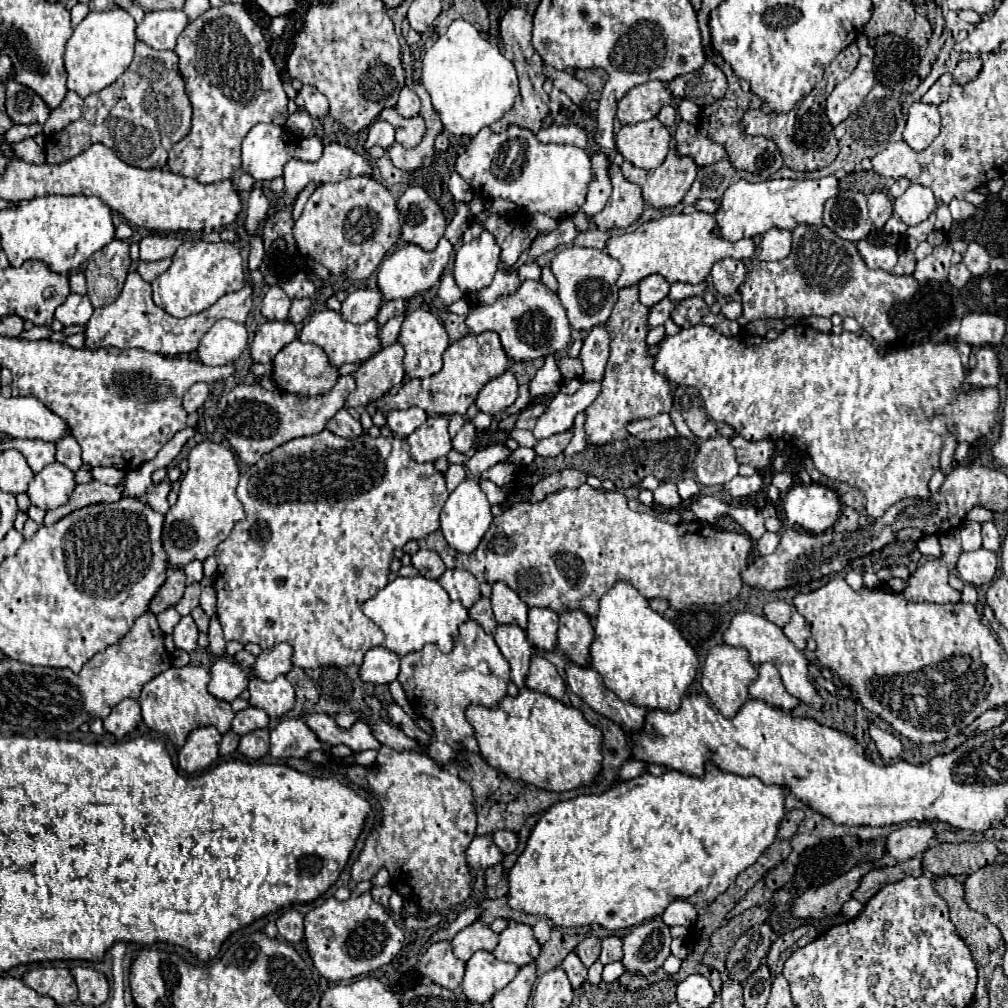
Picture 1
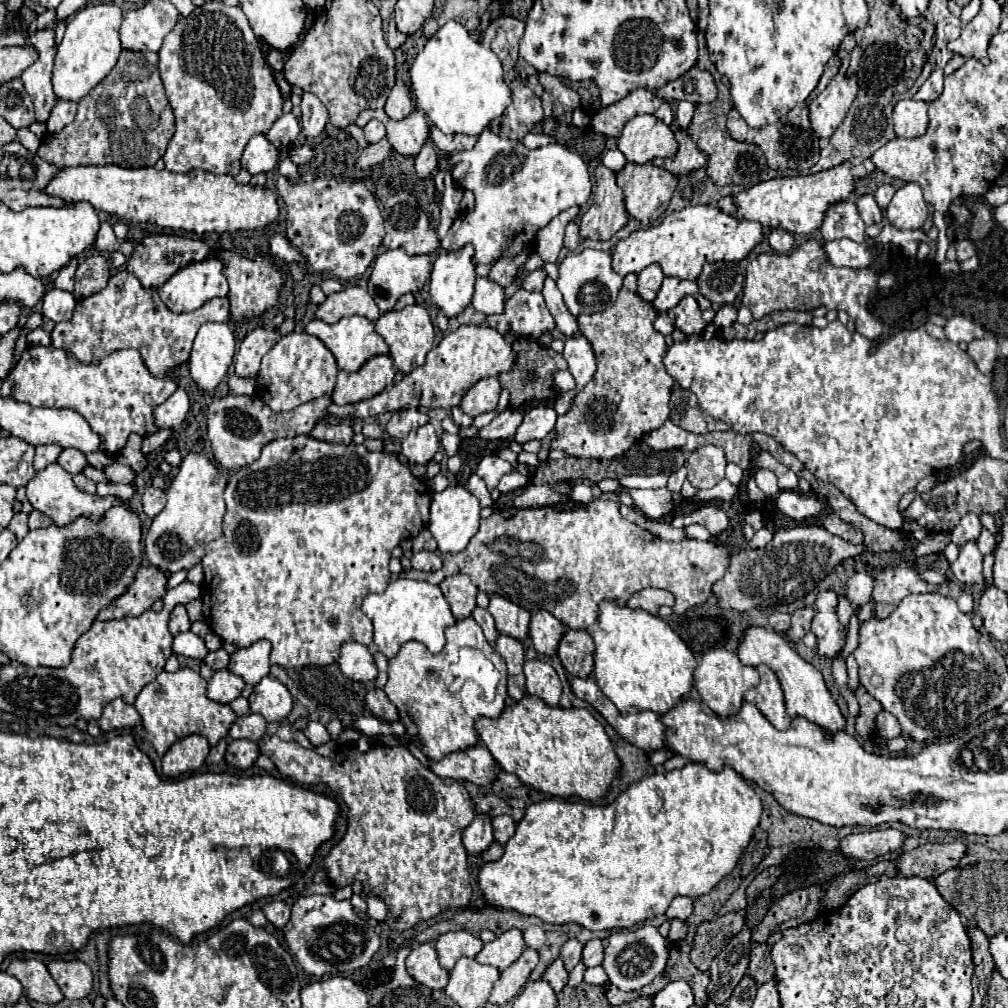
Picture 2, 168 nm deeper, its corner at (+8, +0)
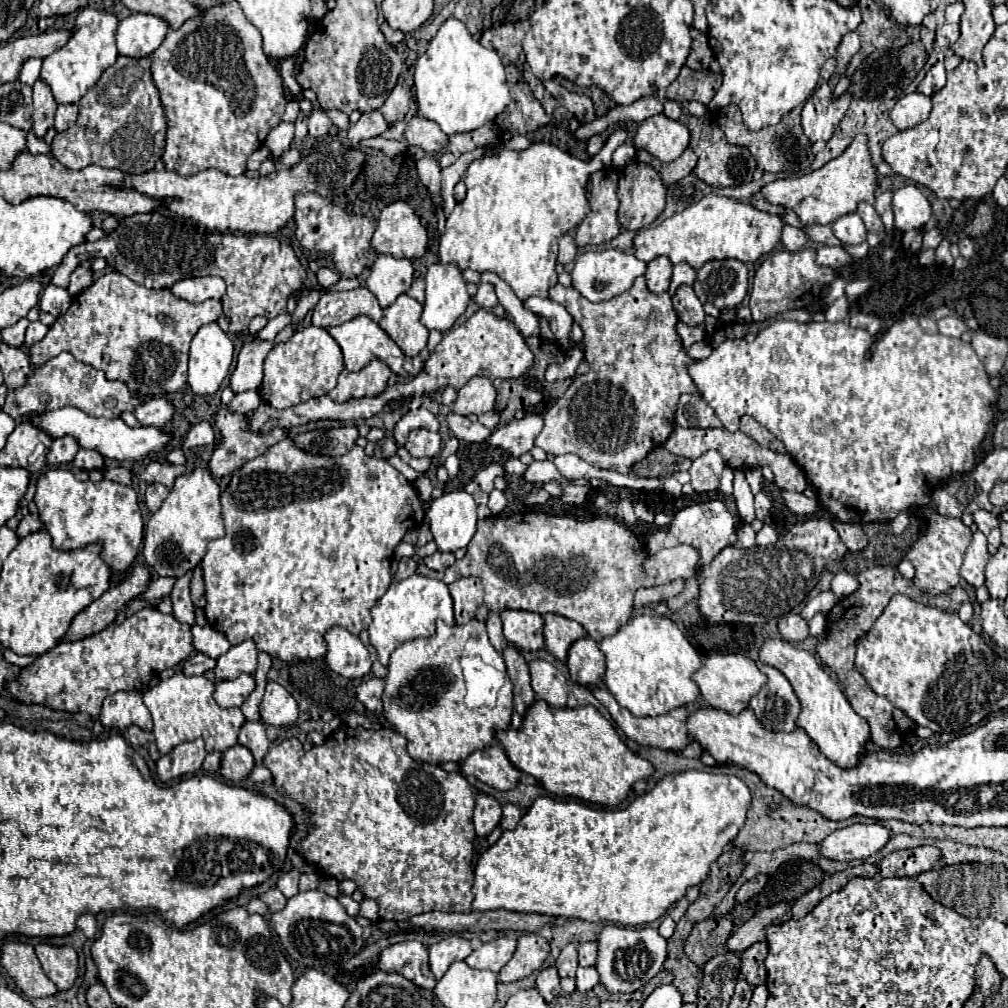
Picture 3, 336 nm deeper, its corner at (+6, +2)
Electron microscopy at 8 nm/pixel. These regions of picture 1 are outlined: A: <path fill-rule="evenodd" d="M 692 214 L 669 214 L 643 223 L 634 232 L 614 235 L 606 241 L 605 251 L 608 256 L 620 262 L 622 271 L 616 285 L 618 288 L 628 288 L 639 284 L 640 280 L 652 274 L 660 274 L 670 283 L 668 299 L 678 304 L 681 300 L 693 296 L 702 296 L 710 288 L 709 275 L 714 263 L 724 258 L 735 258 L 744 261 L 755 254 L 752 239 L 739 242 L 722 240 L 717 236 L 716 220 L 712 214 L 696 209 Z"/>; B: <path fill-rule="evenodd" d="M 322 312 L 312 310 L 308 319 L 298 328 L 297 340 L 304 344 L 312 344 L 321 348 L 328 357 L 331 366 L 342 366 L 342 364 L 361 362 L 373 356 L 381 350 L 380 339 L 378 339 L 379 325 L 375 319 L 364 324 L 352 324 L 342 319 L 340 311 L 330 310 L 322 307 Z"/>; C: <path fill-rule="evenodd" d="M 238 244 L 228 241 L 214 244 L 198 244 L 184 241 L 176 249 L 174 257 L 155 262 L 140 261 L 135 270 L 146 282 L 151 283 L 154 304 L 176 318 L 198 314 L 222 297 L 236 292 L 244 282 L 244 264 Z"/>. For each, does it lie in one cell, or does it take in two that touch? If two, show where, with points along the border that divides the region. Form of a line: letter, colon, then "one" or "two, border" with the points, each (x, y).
A: two, border (708, 280), (695, 284), (688, 281), (675, 281), (671, 284)
B: one
C: two, border (171, 259), (168, 267), (150, 282)

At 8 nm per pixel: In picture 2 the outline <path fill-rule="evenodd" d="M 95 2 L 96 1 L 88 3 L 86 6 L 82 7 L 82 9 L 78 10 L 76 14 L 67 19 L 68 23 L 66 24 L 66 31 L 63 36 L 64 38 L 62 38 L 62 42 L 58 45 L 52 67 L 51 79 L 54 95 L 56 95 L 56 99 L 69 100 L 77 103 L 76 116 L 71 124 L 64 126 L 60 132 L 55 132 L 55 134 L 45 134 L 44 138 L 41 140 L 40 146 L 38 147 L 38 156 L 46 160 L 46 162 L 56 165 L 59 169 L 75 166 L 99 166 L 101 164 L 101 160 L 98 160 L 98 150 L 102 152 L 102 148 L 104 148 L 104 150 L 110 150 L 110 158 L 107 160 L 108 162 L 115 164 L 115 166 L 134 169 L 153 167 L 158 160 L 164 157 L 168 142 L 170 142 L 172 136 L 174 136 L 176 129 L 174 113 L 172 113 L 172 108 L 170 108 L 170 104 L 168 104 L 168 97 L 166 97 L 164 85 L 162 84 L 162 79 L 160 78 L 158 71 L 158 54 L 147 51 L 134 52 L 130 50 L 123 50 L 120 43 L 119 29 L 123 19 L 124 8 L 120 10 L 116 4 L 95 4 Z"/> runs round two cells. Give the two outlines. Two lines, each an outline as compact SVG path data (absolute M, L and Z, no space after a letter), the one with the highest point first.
M95 2L88 3L67 19L68 23L66 24L64 38L58 45L52 67L51 79L56 99L69 100L74 103L80 102L96 84L110 74L112 68L116 66L120 53L122 53L119 29L123 19L124 8L120 10L116 4L95 4Z
M122 50L110 74L80 102L71 124L55 134L46 133L38 156L57 168L99 166L98 150L110 150L108 162L123 168L153 167L164 157L176 129L174 113L158 71L158 54Z

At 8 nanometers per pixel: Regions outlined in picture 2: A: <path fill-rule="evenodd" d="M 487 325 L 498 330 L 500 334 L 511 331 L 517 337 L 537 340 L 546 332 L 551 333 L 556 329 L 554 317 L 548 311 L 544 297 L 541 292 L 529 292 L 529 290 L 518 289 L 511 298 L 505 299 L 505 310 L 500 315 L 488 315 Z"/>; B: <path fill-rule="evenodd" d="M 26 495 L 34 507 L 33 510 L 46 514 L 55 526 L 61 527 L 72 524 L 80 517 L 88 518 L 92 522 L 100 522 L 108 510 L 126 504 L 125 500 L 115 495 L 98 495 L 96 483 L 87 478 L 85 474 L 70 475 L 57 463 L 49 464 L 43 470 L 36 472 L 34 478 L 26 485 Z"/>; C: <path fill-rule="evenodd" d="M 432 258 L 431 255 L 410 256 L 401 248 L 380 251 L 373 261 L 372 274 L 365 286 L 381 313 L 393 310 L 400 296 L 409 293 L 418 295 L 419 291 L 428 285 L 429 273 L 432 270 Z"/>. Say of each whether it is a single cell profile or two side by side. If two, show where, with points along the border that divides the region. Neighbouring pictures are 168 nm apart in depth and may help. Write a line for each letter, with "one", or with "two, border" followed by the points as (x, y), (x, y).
A: one
B: two, border (73, 475), (72, 481), (79, 489), (96, 493)
C: one

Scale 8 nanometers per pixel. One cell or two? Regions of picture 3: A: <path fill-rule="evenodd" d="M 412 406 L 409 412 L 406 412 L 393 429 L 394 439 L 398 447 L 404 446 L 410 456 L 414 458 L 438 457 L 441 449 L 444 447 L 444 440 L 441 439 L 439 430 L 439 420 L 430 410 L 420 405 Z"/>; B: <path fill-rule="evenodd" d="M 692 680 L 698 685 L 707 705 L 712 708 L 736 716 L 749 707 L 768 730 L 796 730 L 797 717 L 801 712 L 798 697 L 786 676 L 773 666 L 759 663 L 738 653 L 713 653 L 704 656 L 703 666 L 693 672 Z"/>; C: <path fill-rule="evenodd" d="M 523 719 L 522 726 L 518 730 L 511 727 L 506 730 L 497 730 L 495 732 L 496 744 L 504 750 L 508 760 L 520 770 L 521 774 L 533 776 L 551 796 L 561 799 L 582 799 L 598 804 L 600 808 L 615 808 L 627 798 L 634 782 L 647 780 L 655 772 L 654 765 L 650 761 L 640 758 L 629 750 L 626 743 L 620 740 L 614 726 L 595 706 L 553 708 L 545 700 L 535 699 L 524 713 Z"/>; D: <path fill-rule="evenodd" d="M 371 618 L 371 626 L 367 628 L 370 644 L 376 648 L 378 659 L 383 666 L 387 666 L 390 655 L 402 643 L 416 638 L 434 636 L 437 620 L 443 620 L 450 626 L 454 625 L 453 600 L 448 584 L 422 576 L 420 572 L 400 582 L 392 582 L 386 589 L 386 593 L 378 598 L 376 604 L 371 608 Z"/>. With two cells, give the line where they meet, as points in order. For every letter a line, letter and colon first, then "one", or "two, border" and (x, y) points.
A: two, border (437, 431), (426, 428), (414, 429), (407, 436), (404, 445)
B: two, border (758, 662), (756, 665), (766, 677), (766, 680), (749, 700), (749, 706)
C: one
D: one

